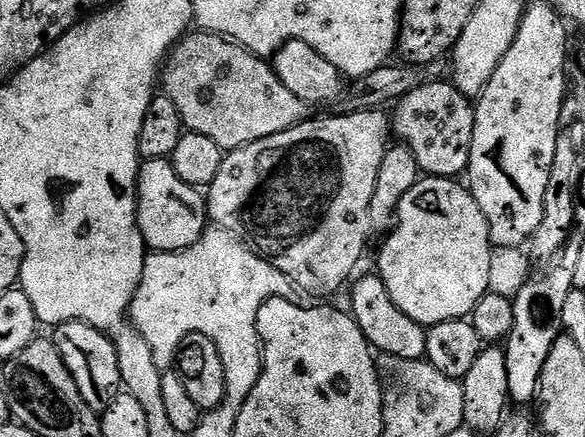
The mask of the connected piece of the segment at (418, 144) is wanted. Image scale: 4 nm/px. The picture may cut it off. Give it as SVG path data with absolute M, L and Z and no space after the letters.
M454 81L426 82L421 88L413 88L404 98L394 103L389 126L400 143L417 156L420 171L433 178L458 179L466 175L469 152L473 148L473 124L475 107L455 87Z

